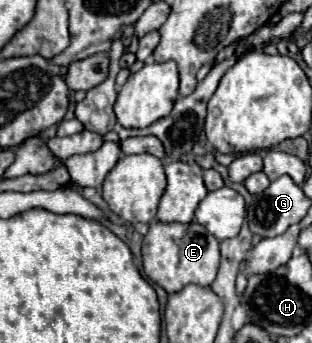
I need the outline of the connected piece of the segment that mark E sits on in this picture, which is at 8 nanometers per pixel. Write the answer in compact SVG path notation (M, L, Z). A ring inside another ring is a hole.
M156 222L150 226L148 234L144 236L142 262L144 262L144 274L152 282L162 286L168 294L180 292L188 284L210 286L216 278L220 264L218 240L210 232L206 232L206 228L200 226L198 222L190 222L190 224Z

